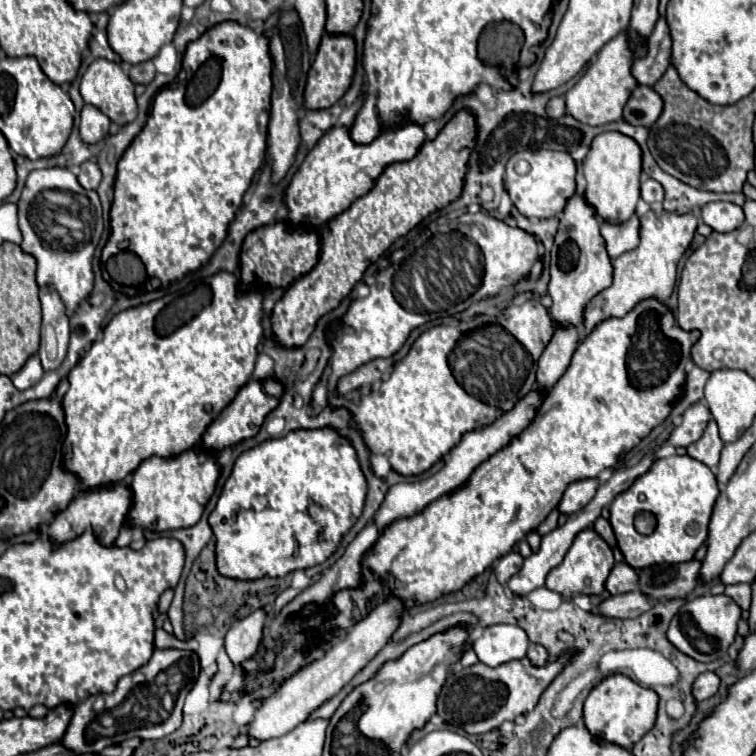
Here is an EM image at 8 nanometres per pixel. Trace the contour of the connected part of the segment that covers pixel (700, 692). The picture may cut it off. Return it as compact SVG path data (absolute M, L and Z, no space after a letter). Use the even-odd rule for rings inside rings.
M703 672L693 682L693 698L695 702L711 698L719 688L719 676L715 672Z

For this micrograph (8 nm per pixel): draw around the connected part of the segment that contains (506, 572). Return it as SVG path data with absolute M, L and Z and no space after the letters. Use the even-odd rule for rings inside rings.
M509 552L509 554L501 556L501 558L495 560L495 564L493 564L493 570L495 570L497 580L499 580L501 584L505 584L513 574L519 572L521 564L523 564L523 556L521 556L519 552Z

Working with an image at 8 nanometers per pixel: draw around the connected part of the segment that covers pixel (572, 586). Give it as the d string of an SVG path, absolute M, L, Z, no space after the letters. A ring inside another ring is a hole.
M585 528L575 536L563 562L549 572L547 588L553 592L559 592L565 598L575 596L575 594L601 594L605 590L603 584L605 584L613 564L615 564L613 552L607 546L607 542L593 528Z

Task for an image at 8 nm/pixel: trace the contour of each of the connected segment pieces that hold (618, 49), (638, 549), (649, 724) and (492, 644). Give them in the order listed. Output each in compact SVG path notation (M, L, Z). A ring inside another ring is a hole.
M625 32L609 40L597 54L597 60L591 62L587 72L581 76L581 80L565 94L567 114L589 126L603 126L621 120L623 104L627 104L627 96L631 96L631 92L637 86L635 80L631 80L631 60L633 54L631 50L627 50Z
M669 456L655 460L653 466L637 478L625 492L621 492L613 504L611 504L611 526L619 544L619 550L623 552L627 564L631 568L645 568L651 564L679 564L689 562L695 554L695 550L705 542L707 536L707 524L713 512L713 506L717 502L719 488L715 474L699 460L685 456ZM649 510L657 518L657 528L653 534L643 536L635 530L633 518L637 512ZM697 524L699 532L703 532L703 538L691 538L687 534L687 526Z
M611 674L589 692L583 706L583 720L591 736L617 744L625 750L631 750L633 744L639 742L653 728L657 702L659 702L659 696L653 690L635 684L631 678L623 674Z
M493 624L473 640L477 658L487 666L499 666L511 660L521 660L527 654L527 634L513 624Z

